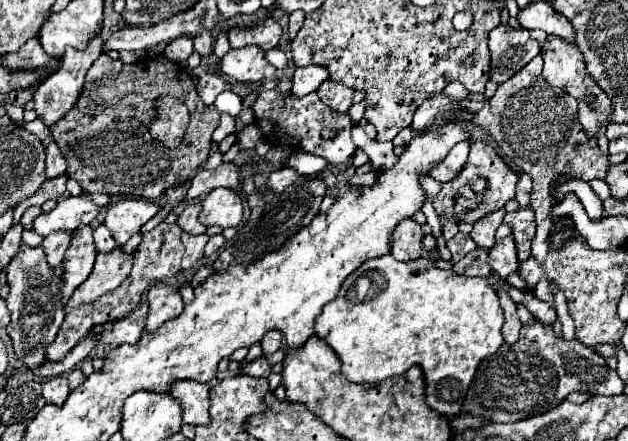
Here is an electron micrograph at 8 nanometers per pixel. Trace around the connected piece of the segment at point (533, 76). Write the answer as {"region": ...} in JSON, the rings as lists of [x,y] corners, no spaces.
{"region":[[[539,54],[507,82],[499,84],[495,96],[485,102],[483,110],[473,120],[477,126],[491,134],[491,138],[499,146],[499,154],[507,162],[515,164],[517,170],[527,172],[533,178],[531,206],[537,218],[537,238],[533,238],[531,256],[537,256],[539,262],[543,262],[549,252],[547,232],[553,224],[553,218],[549,216],[549,210],[553,206],[549,198],[551,180],[563,172],[581,180],[605,178],[609,166],[607,156],[601,154],[597,142],[587,136],[577,120],[577,100],[541,80],[543,64],[543,58]]]}

